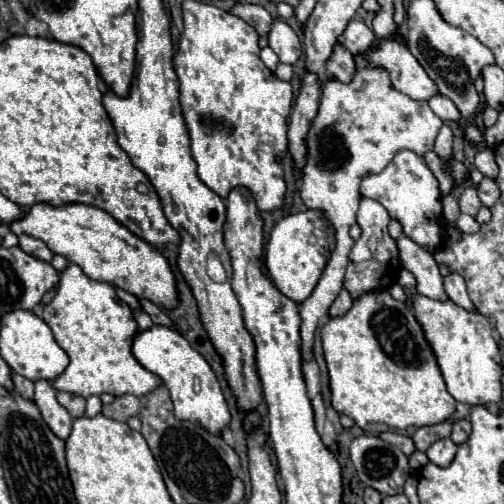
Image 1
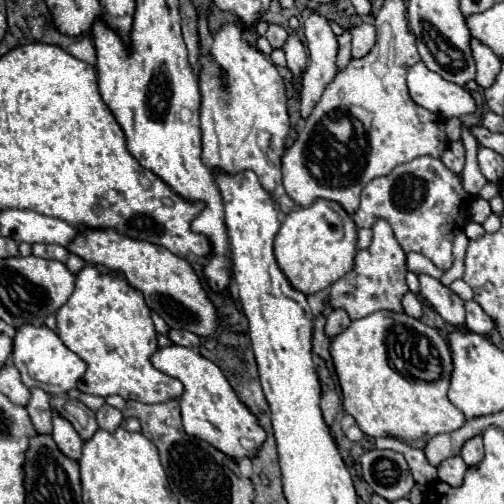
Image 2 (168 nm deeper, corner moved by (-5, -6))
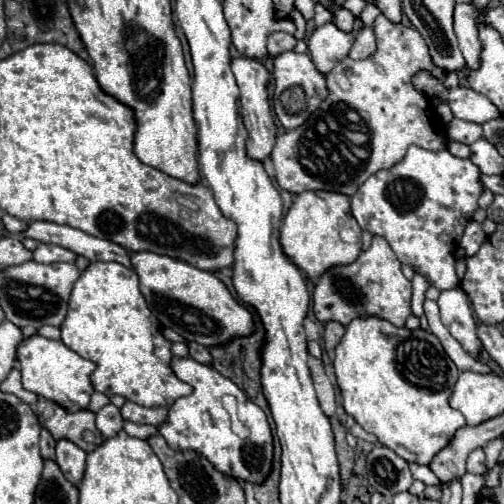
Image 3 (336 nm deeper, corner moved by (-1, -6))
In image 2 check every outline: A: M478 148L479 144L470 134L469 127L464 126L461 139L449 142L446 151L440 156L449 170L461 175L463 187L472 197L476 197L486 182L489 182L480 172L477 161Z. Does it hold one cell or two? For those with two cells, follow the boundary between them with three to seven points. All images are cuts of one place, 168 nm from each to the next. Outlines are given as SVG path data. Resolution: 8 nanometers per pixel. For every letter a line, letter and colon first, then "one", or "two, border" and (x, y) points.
A: two, border (461, 138), (464, 146), (464, 164), (460, 172), (461, 174)

